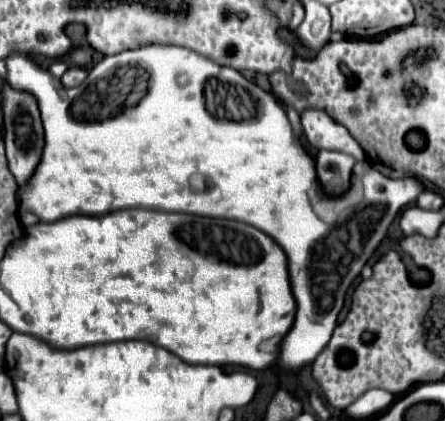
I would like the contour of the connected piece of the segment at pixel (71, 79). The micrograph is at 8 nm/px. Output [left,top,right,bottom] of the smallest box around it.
[62,67,86,87]

